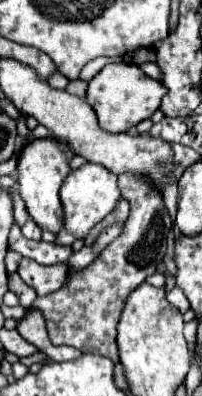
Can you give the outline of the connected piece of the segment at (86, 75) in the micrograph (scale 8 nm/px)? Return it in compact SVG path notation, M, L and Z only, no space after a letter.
M98 57L98 59L94 59L94 61L90 61L84 69L82 69L82 73L80 73L80 79L84 79L84 81L90 81L102 67L106 65L106 61L104 61L104 57Z

